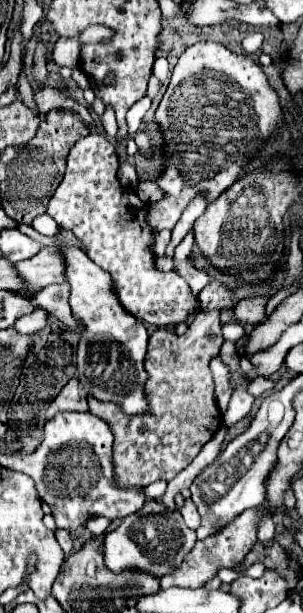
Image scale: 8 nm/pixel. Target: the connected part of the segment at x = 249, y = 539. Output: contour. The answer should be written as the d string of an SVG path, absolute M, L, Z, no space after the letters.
M249 509L249 511L241 513L241 517L233 519L223 531L215 533L213 537L197 541L195 547L191 549L191 553L181 563L181 567L177 567L173 571L173 575L161 577L161 589L167 589L167 587L193 587L193 589L201 587L205 581L213 579L221 567L229 567L231 569L233 565L237 565L239 561L243 561L245 553L257 541L257 535L255 535L257 519L259 519L259 509Z

